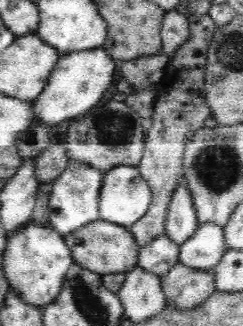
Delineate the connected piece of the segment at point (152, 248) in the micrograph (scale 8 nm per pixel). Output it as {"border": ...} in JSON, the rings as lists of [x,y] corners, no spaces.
{"border":[[[163,234],[140,248],[137,266],[162,277],[176,266],[179,256],[180,246]]]}

